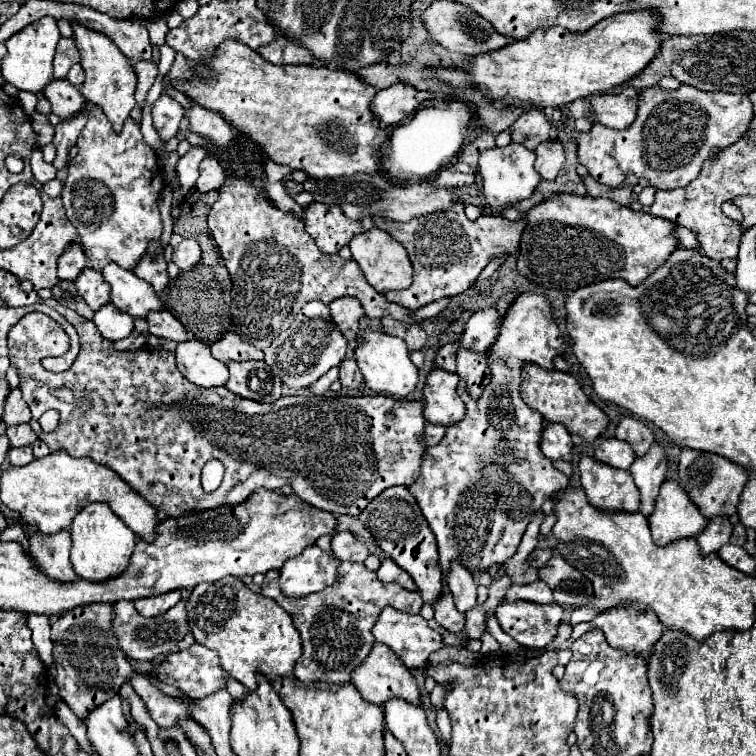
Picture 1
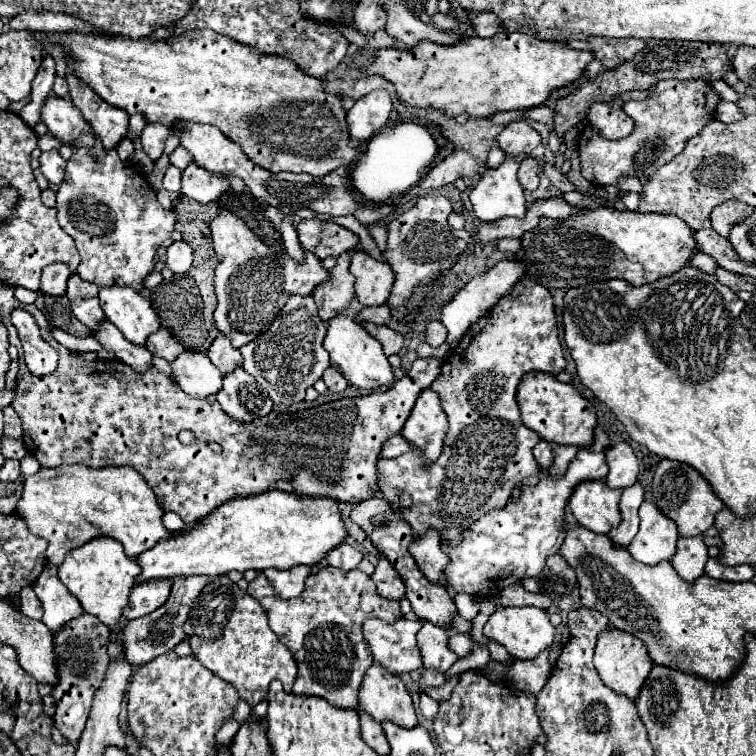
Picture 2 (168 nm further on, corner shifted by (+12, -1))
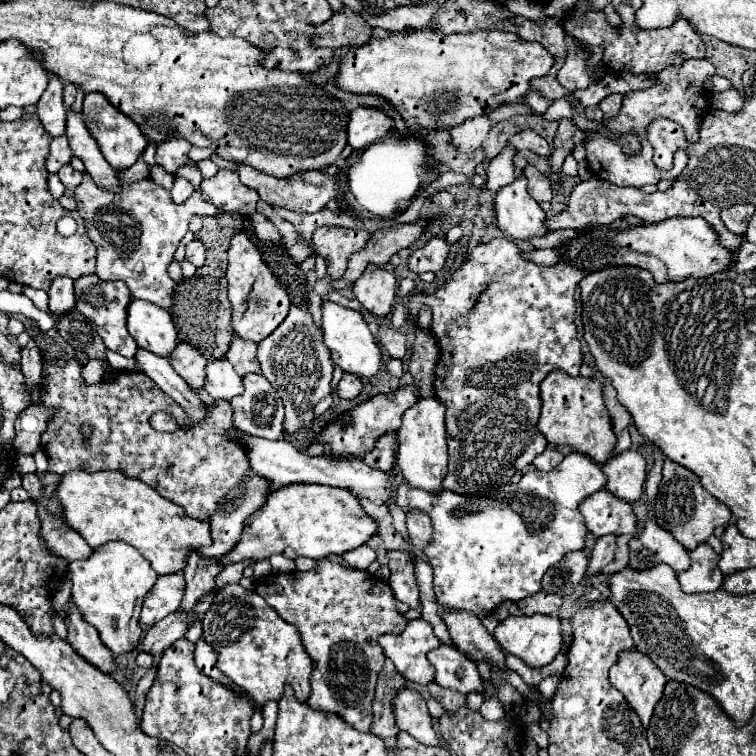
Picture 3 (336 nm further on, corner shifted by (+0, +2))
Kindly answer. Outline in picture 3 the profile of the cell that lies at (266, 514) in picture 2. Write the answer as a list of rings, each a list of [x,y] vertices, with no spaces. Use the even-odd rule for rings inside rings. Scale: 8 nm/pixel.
[[[286,485],[274,489],[268,501],[252,521],[244,527],[240,545],[222,557],[224,565],[244,559],[260,561],[272,553],[284,553],[290,559],[310,557],[322,559],[328,555],[344,555],[350,549],[364,545],[378,529],[378,521],[372,519],[360,505],[358,497],[348,489],[328,485]]]

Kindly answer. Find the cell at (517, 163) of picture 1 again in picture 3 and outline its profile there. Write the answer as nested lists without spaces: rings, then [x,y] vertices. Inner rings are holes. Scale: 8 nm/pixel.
[[[524,177],[502,187],[494,197],[498,229],[516,241],[530,241],[548,233],[546,213],[526,191]]]

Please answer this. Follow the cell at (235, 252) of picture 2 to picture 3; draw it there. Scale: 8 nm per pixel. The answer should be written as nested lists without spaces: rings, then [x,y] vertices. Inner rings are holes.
[[[238,233],[238,237],[234,237],[230,243],[226,279],[228,279],[228,299],[232,303],[234,331],[242,339],[254,343],[266,339],[280,325],[280,319],[288,315],[290,297],[286,289],[280,285],[280,281],[270,273],[268,265],[262,261],[258,247],[250,241],[246,233]]]

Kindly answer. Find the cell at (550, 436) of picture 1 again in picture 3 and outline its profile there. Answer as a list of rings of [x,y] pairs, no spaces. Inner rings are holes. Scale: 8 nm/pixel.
[[[546,447],[546,451],[544,451],[540,457],[536,457],[532,465],[534,465],[538,471],[550,471],[550,469],[558,467],[562,459],[564,459],[564,455],[558,453],[554,447]]]

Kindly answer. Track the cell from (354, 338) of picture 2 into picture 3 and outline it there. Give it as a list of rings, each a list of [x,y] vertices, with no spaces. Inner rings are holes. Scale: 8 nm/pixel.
[[[322,301],[322,331],[324,345],[330,349],[334,365],[338,365],[342,371],[356,373],[360,377],[372,377],[380,371],[382,367],[380,347],[374,343],[374,337],[358,311],[336,305],[332,301]]]

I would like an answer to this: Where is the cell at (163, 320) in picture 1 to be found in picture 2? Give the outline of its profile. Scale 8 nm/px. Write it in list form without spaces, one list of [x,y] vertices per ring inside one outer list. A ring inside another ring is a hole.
[[[160,328],[160,330],[152,332],[146,340],[146,348],[152,354],[158,354],[168,362],[172,362],[180,352],[184,352],[184,346],[166,328]]]

